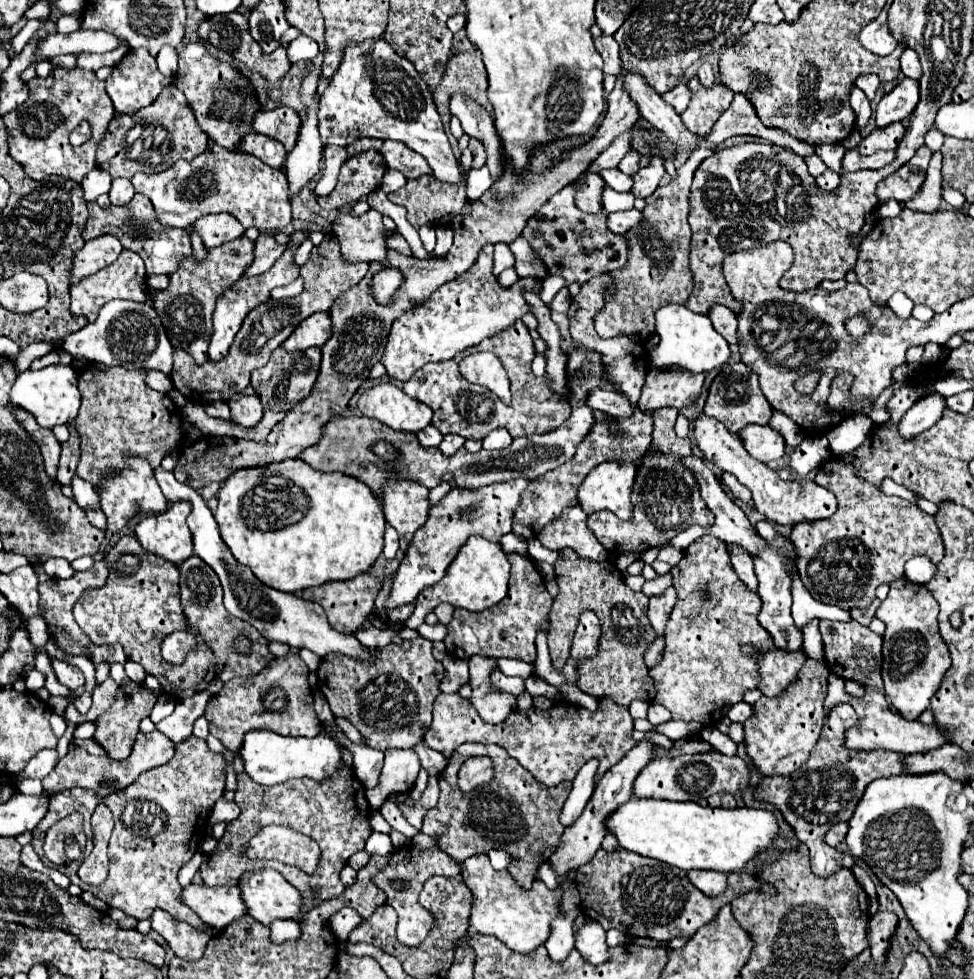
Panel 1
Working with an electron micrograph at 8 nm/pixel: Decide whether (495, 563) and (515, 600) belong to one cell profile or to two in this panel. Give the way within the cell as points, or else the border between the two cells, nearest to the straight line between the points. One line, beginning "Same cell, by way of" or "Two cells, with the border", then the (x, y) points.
Two cells, with the border (455, 608), (467, 609), (471, 612), (485, 611), (497, 605), (506, 597), (511, 575), (511, 565), (507, 554)

